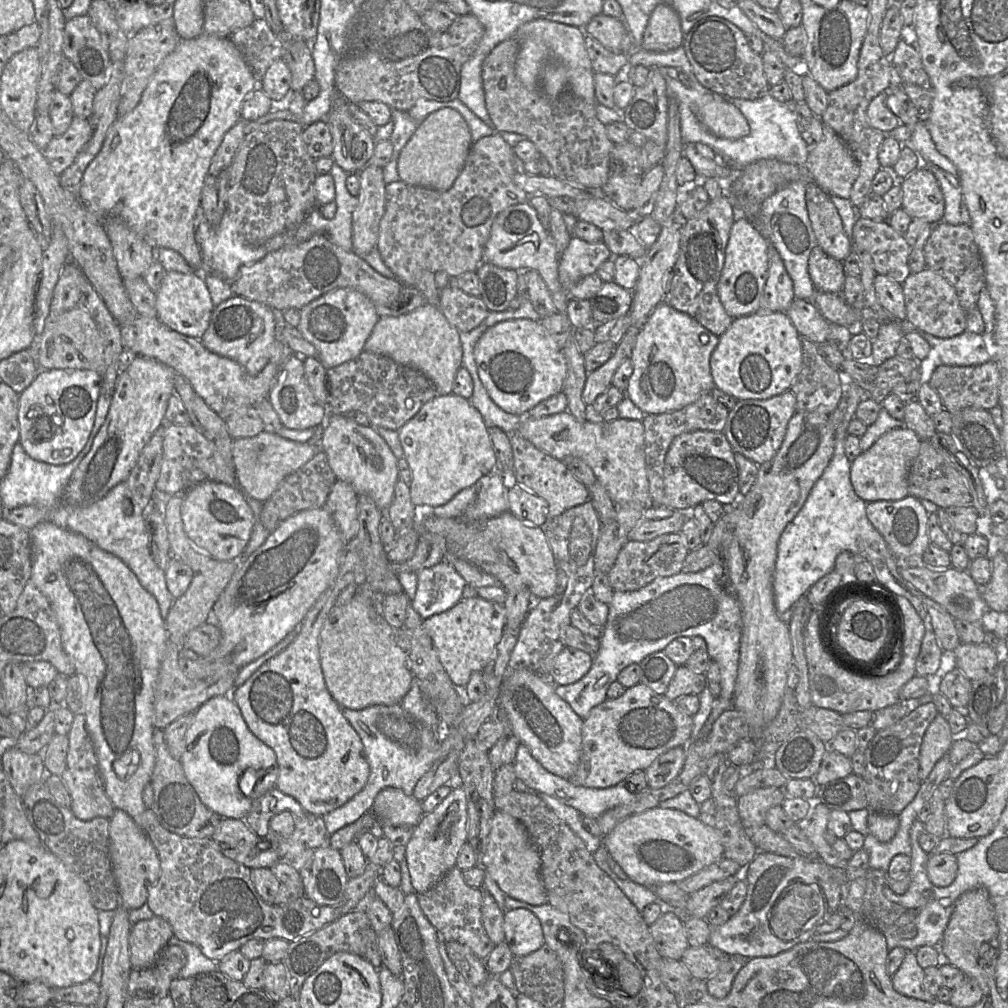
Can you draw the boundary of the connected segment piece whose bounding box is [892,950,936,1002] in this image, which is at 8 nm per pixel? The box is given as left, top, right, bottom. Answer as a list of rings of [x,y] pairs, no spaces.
[[[909,950],[892,975],[893,988],[900,994],[922,1001],[934,1002],[936,998],[922,987],[924,969],[918,964],[915,951]]]

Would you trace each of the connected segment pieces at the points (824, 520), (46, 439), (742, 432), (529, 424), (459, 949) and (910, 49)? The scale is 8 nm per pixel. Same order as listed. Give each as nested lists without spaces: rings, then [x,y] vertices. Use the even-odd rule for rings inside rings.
[[[841,373],[842,397],[846,398],[847,409],[837,427],[832,458],[820,478],[812,487],[803,507],[781,534],[773,576],[773,593],[777,613],[788,625],[791,608],[799,598],[822,577],[835,568],[837,556],[844,551],[859,555],[859,540],[885,557],[895,557],[884,538],[874,528],[866,514],[867,503],[854,491],[851,483],[851,462],[845,455],[844,442],[848,435],[849,422],[855,417],[859,403],[867,398],[867,391],[857,383],[849,381]]]
[[[91,370],[39,371],[33,382],[19,396],[19,442],[32,459],[53,465],[64,465],[77,457],[86,445],[94,425],[102,381],[101,375]],[[34,406],[39,406],[44,412],[43,417],[34,419],[35,423],[31,422],[32,416],[37,415]]]
[[[791,390],[769,399],[737,400],[736,405],[729,410],[724,434],[734,452],[761,465],[776,455],[784,440],[788,423],[796,412],[796,397]]]
[[[569,411],[543,417],[523,416],[516,430],[540,450],[563,460],[573,456],[584,460],[606,488],[618,507],[633,507],[646,510],[655,505],[650,493],[645,451],[645,429],[641,420],[604,420],[593,416],[579,421]]]
[[[456,941],[445,942],[445,946],[450,960],[470,986],[480,986],[490,977],[486,964],[468,946]]]
[[[900,39],[890,56],[890,62],[902,83],[917,85],[931,91],[930,78],[916,47]]]

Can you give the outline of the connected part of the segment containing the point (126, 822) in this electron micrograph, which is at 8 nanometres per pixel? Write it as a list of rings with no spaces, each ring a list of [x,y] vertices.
[[[116,809],[110,818],[109,855],[116,879],[121,905],[128,911],[147,902],[150,888],[160,877],[158,852],[146,833],[125,811]]]

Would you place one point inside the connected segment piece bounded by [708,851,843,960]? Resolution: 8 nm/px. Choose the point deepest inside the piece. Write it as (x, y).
(747, 934)

